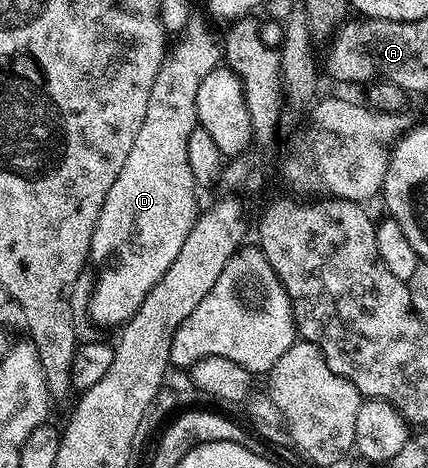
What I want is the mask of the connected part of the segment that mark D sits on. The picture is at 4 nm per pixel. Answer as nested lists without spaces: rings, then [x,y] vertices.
[[[186,36],[178,44],[178,49],[171,51],[162,61],[162,68],[152,82],[152,94],[148,98],[148,114],[134,136],[132,150],[116,178],[112,190],[104,198],[100,218],[92,230],[92,246],[89,263],[94,268],[94,293],[90,296],[90,320],[102,328],[114,328],[126,323],[140,310],[140,302],[148,298],[148,290],[164,278],[164,270],[172,266],[184,238],[194,229],[194,222],[200,215],[198,208],[199,189],[192,178],[192,166],[188,166],[188,138],[192,130],[198,127],[196,114],[196,90],[200,82],[212,74],[212,70],[223,63],[224,53],[219,41],[210,36]]]

